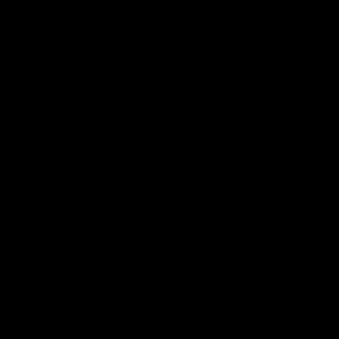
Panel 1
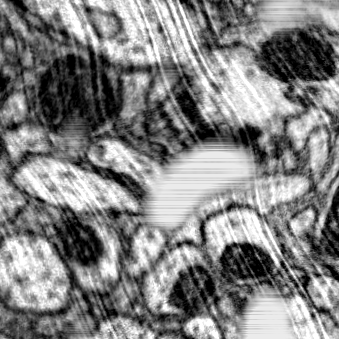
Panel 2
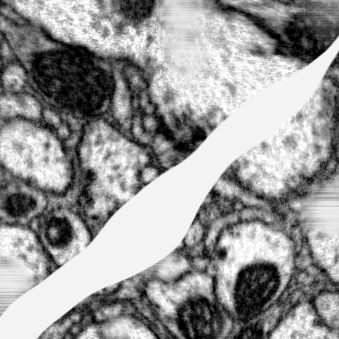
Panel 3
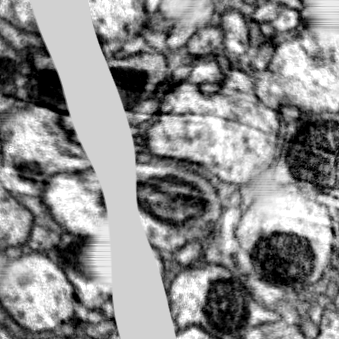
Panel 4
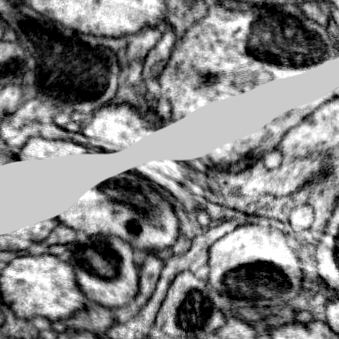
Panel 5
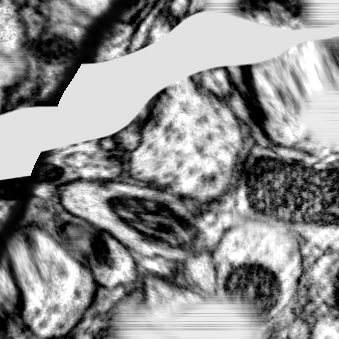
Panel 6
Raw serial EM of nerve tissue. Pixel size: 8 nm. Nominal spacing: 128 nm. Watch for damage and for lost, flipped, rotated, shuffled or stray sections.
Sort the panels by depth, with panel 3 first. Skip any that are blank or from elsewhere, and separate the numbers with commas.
3, 2, 5, 4, 6

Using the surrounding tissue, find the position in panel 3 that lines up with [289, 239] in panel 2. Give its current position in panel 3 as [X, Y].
[306, 247]

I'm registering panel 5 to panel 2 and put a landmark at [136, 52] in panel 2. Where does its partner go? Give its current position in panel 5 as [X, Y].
[122, 32]

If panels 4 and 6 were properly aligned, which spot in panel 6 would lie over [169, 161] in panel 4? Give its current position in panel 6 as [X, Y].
[133, 180]

